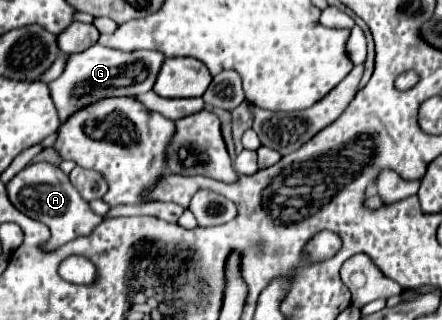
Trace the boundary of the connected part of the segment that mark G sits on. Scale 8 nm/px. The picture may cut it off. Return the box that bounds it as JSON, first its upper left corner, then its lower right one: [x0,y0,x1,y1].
[48,44,166,120]

